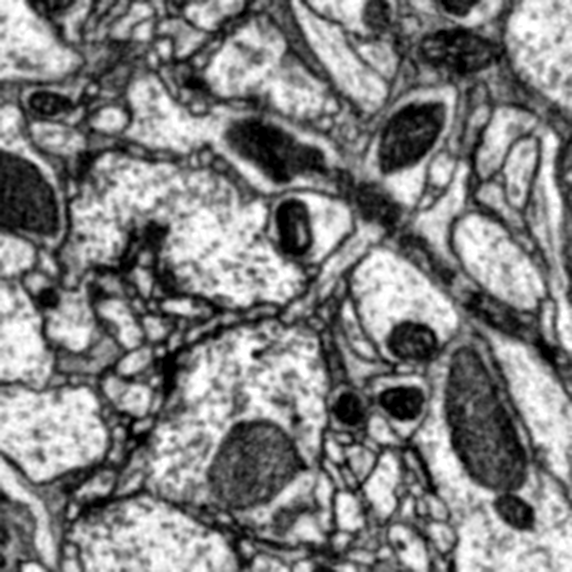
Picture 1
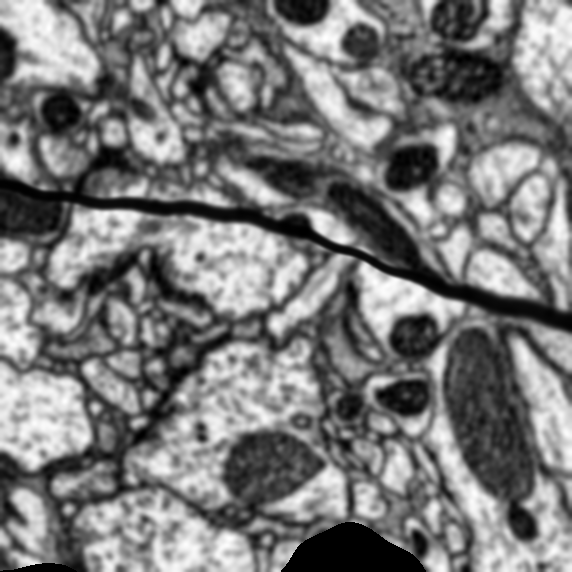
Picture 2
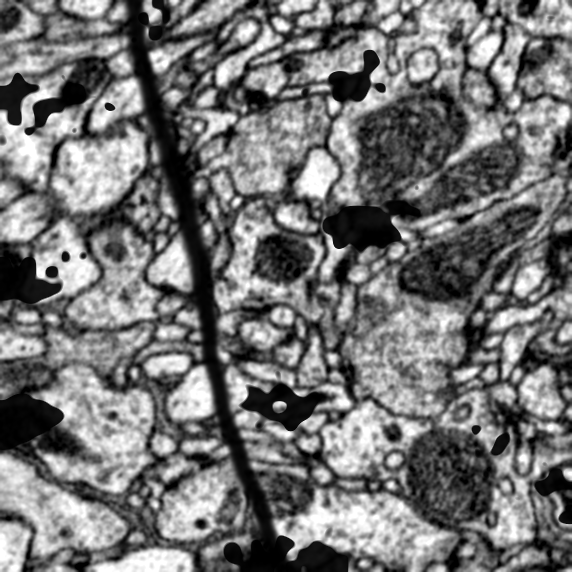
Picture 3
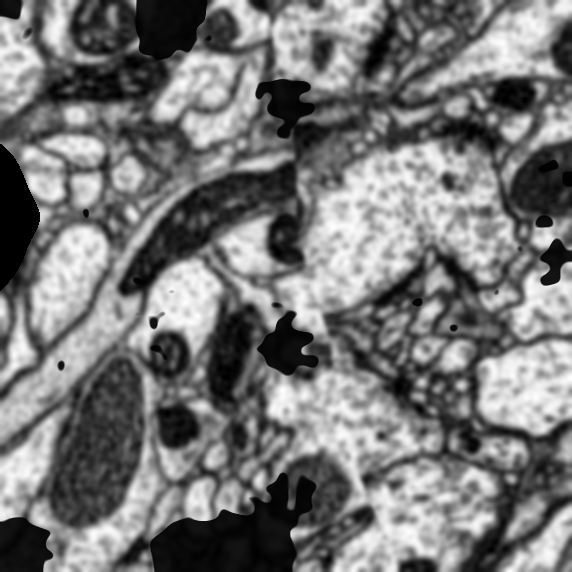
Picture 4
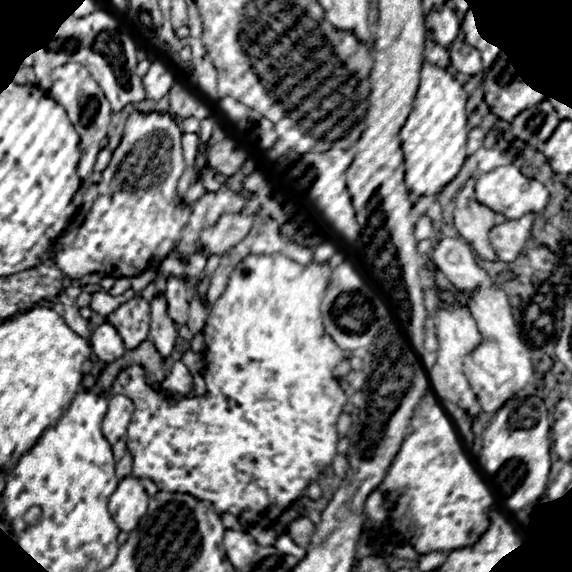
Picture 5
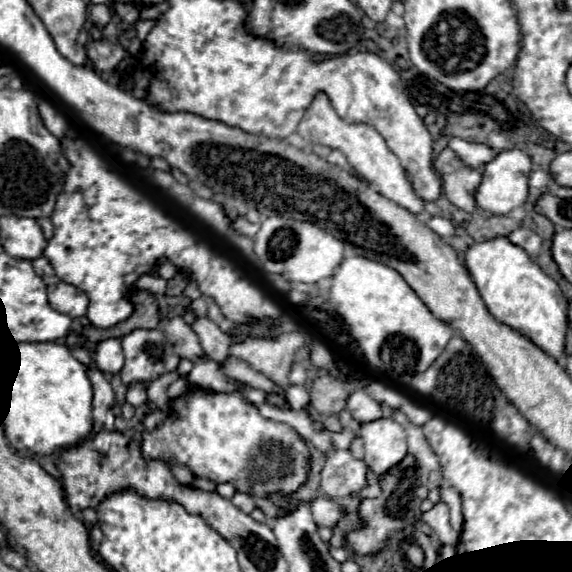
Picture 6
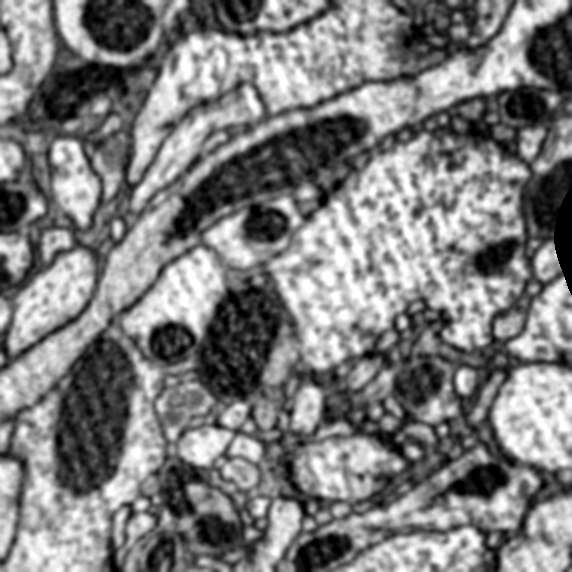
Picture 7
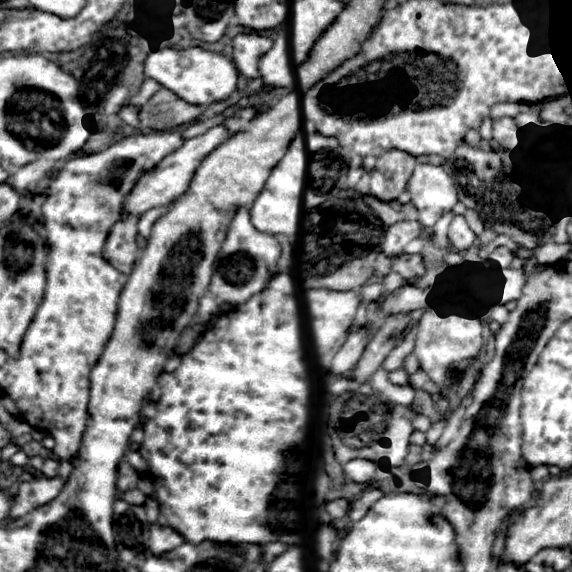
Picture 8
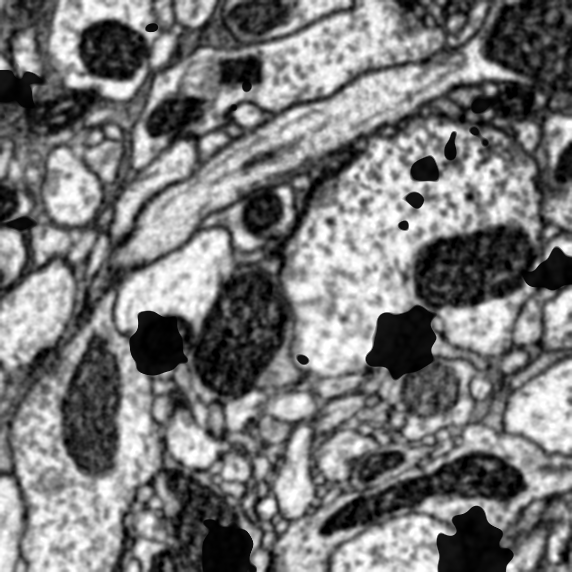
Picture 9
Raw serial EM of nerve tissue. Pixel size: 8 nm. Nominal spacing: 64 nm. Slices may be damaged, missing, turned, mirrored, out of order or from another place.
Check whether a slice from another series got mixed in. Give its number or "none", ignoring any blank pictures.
3

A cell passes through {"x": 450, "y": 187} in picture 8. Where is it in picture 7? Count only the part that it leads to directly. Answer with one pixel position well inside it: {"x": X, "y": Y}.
{"x": 201, "y": 446}

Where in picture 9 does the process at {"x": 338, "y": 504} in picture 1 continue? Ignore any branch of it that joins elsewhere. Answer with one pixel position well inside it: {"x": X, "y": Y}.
{"x": 266, "y": 508}

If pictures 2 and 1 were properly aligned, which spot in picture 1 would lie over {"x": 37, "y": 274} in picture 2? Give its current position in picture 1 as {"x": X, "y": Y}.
{"x": 42, "y": 280}

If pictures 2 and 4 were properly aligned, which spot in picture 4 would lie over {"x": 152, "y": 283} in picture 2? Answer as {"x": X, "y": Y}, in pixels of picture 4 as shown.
{"x": 419, "y": 271}

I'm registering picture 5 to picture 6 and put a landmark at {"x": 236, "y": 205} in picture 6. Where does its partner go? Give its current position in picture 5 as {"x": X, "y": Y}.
{"x": 352, "y": 385}

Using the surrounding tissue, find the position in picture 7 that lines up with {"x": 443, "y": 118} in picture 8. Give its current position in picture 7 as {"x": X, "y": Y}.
{"x": 126, "y": 462}

